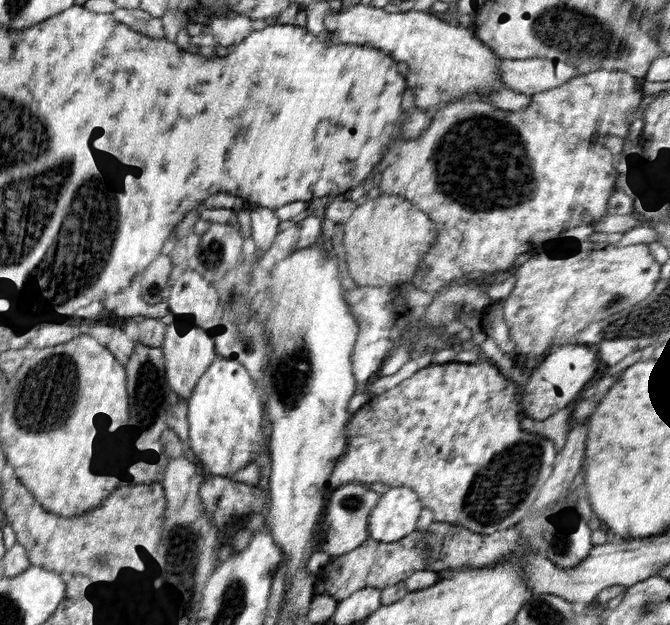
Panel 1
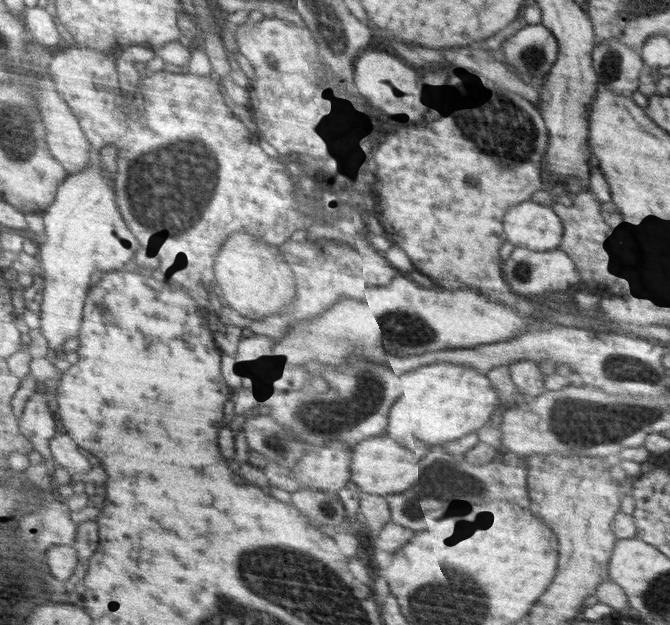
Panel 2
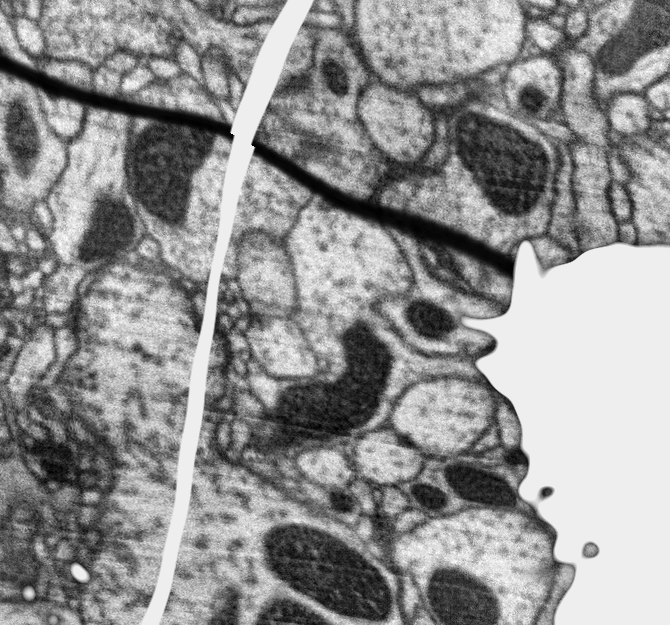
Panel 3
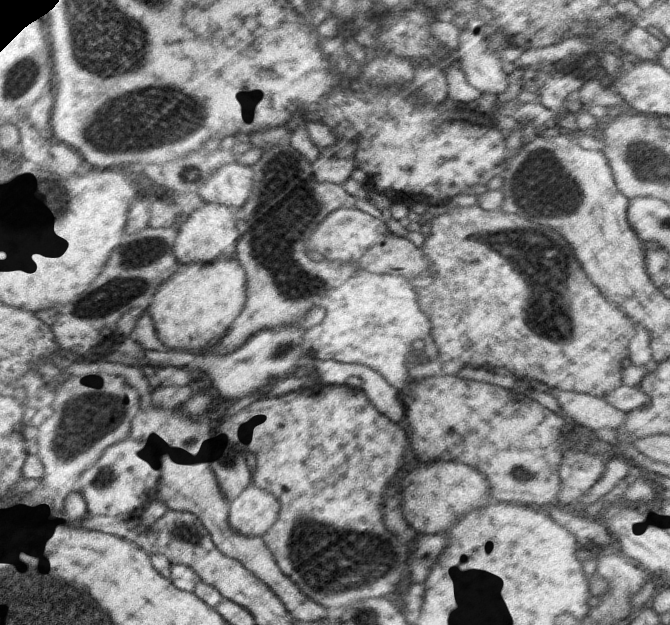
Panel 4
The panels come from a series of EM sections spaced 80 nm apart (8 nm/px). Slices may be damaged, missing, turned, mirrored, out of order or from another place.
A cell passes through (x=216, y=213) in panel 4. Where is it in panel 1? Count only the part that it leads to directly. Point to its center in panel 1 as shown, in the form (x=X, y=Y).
(x=185, y=352)

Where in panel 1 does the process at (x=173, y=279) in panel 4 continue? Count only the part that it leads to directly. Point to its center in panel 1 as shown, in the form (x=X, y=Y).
(x=224, y=416)

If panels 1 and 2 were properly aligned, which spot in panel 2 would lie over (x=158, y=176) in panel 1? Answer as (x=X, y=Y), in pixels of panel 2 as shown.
(x=218, y=509)

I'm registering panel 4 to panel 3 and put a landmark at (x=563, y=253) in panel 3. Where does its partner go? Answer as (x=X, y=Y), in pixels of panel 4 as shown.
(x=236, y=537)

